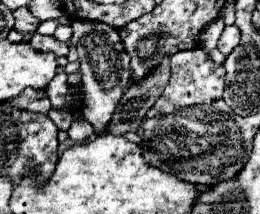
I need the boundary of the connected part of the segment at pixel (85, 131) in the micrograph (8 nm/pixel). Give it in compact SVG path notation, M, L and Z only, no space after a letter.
M81 120L81 122L73 122L71 128L67 130L69 138L77 144L77 142L85 142L91 134L93 134L93 126L87 122L87 120Z

